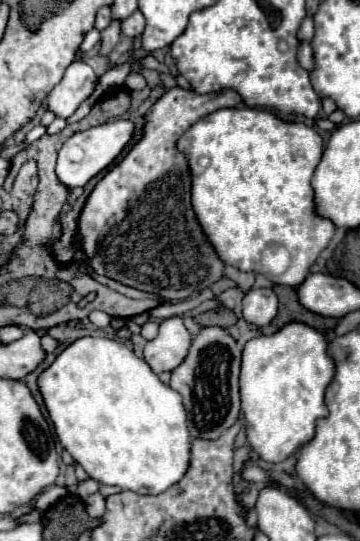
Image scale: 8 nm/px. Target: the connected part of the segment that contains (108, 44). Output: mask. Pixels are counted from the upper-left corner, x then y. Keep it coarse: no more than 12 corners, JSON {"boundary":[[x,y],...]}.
{"boundary":[[120,22],[102,30],[102,50],[108,54],[118,44]]}

